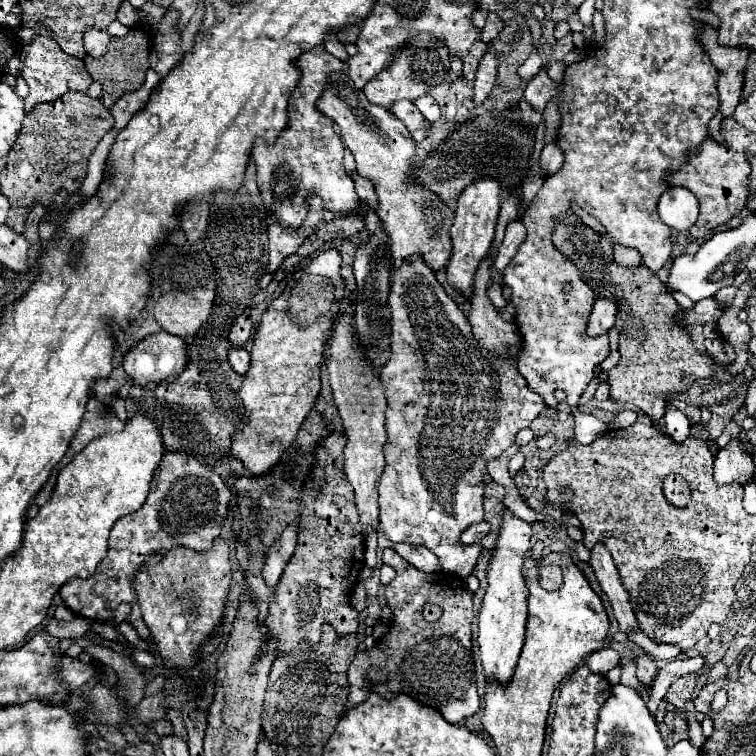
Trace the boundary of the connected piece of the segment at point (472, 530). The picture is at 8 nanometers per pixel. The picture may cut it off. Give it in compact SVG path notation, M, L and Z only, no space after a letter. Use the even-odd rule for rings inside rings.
M487 521L477 523L477 525L471 525L471 527L461 535L461 541L467 543L467 545L471 545L471 543L481 543L481 539L489 533L489 529L491 529L491 525L489 525Z

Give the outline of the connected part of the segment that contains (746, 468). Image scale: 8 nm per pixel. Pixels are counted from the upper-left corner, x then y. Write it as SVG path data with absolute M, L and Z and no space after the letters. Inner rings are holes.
M731 441L715 455L715 481L719 485L733 481L745 485L751 481L751 457L741 441Z

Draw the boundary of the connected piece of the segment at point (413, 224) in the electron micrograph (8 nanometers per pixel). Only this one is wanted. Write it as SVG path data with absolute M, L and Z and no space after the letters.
M333 71L327 77L327 89L317 99L315 107L339 125L345 145L355 155L357 173L371 179L377 189L377 217L383 221L391 239L395 269L399 269L411 255L419 255L433 271L443 269L451 257L449 227L453 223L453 211L435 193L413 183L411 173L415 169L415 141L405 125L397 121L395 115L387 113L387 109L369 103L363 91L355 89L349 75L341 71Z

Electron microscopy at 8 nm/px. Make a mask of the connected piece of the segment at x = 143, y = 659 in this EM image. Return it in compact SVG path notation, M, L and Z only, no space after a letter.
M133 649L133 661L137 661L145 671L155 665L153 655L149 651L141 651L141 649Z

